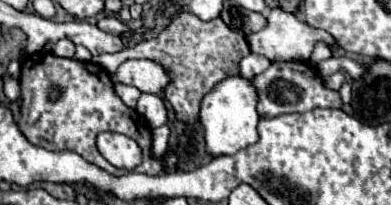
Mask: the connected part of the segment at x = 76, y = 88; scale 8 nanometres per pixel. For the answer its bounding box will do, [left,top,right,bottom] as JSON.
[19,52,165,176]

